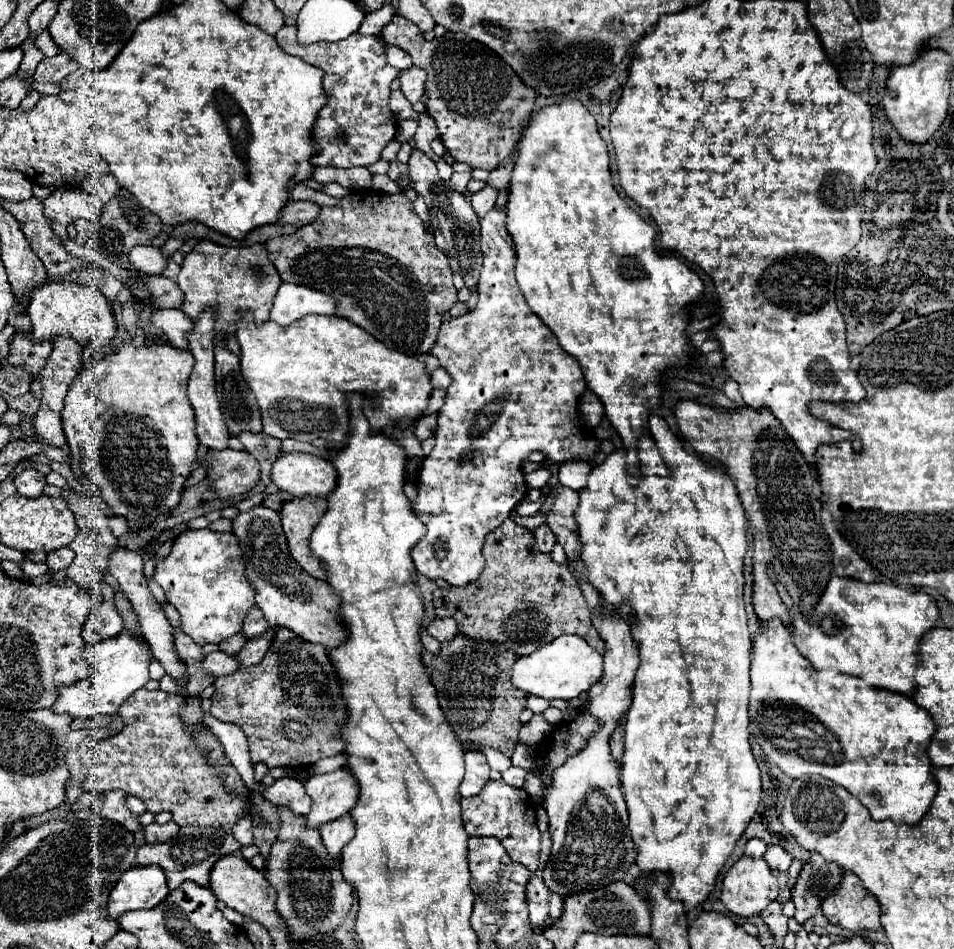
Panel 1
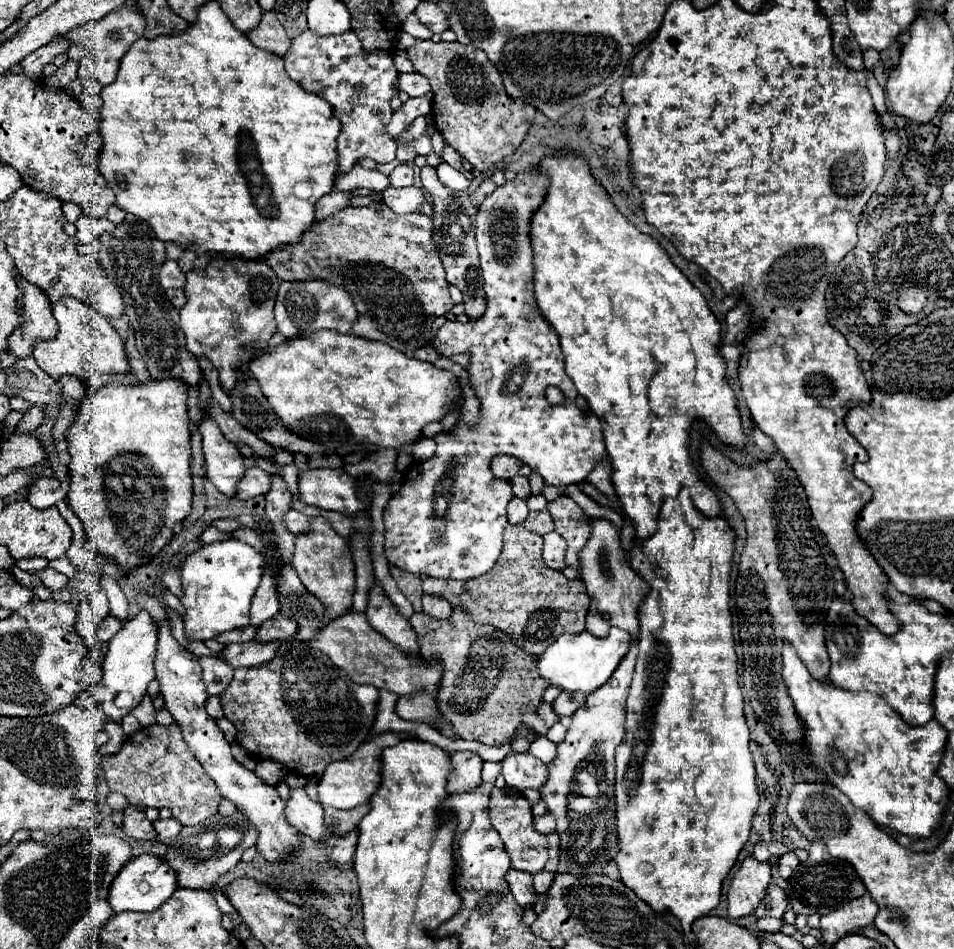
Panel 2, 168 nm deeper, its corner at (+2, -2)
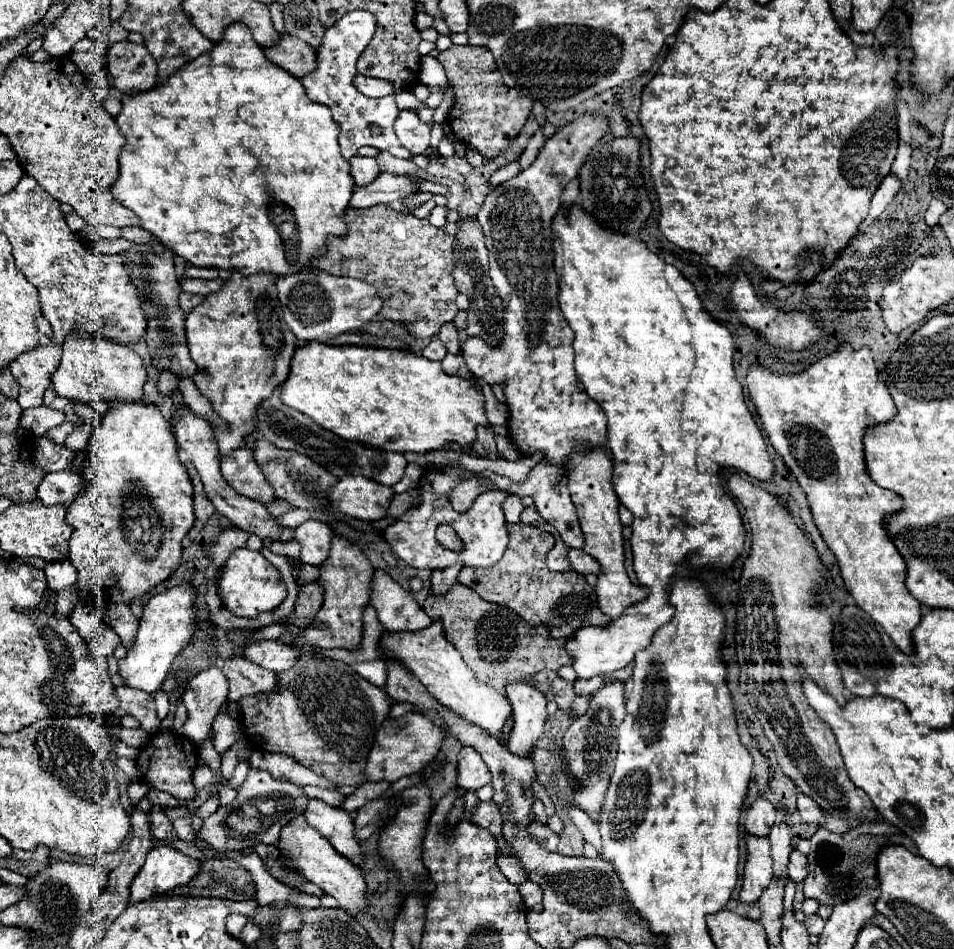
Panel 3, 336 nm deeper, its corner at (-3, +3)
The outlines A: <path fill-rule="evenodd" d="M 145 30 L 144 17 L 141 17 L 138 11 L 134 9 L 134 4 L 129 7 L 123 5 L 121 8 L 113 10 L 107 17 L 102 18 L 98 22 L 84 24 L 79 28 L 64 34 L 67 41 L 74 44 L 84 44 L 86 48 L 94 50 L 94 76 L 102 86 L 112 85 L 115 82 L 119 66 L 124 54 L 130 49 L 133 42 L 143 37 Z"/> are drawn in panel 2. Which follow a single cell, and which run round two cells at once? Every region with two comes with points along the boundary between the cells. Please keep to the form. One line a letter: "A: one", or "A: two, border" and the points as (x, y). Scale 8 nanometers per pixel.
A: one

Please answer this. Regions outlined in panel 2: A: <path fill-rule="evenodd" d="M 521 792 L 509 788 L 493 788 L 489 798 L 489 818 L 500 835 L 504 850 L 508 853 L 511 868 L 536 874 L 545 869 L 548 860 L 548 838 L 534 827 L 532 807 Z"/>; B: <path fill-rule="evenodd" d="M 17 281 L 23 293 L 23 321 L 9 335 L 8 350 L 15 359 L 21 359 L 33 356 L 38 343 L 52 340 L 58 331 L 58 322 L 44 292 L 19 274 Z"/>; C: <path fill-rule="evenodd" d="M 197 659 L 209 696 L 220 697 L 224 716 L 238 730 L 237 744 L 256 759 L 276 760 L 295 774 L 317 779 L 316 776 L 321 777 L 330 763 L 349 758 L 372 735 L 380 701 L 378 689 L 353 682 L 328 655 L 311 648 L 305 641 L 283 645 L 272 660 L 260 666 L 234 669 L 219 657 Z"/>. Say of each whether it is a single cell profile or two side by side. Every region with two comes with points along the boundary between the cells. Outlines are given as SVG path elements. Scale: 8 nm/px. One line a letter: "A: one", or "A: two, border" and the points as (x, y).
A: one
B: one
C: two, border (235, 669), (233, 671), (233, 678), (223, 693), (218, 696)

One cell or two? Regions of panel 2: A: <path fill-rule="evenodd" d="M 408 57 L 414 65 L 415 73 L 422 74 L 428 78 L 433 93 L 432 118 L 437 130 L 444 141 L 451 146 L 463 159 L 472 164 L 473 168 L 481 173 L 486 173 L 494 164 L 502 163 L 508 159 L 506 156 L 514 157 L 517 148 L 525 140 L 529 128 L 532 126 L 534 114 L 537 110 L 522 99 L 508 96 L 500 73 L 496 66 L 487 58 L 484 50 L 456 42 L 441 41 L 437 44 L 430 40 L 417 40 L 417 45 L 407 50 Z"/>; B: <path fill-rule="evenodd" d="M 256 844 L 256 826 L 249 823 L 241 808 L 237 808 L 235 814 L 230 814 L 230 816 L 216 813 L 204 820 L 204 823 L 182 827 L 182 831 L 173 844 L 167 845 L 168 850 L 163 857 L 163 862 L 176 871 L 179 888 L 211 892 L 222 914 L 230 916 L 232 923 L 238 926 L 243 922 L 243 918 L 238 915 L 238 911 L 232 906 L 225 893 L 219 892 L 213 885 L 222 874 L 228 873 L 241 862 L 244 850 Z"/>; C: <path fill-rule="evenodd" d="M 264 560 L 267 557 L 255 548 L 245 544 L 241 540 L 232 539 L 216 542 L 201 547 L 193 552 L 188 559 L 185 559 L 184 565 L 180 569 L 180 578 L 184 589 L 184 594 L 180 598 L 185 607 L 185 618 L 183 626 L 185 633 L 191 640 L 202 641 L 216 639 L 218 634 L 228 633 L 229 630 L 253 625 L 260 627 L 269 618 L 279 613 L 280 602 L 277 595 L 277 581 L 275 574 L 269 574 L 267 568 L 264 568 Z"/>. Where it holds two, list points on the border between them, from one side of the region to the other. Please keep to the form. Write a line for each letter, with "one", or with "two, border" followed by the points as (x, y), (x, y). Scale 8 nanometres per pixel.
A: one
B: one
C: two, border (266, 570), (262, 574), (251, 599), (249, 608), (250, 624)

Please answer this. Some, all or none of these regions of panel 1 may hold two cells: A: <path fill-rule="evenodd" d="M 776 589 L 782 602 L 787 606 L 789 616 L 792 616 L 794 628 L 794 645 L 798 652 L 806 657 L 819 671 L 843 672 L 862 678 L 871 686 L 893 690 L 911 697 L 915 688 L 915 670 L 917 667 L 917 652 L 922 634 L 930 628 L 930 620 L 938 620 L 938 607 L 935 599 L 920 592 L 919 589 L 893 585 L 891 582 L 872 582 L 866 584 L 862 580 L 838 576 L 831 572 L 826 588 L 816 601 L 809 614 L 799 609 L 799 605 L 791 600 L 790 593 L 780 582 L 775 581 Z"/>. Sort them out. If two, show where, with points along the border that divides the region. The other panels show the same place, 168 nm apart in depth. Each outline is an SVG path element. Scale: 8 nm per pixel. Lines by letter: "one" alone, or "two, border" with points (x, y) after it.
A: one

